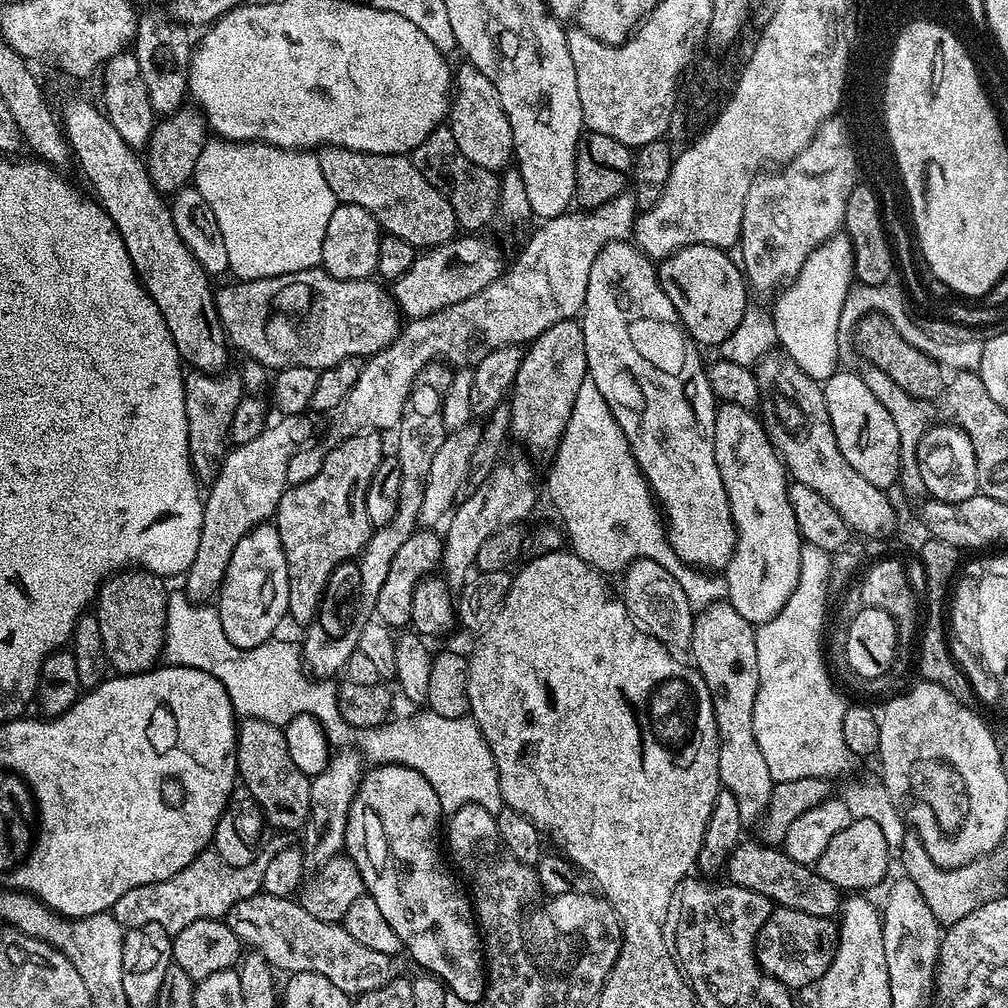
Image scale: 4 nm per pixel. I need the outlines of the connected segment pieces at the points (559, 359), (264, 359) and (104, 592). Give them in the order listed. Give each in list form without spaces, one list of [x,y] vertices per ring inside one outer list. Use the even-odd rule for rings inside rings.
[[[573,318],[554,322],[536,340],[527,345],[522,362],[518,366],[518,374],[512,383],[510,403],[512,405],[511,435],[517,436],[526,447],[538,455],[555,453],[566,430],[566,422],[570,422],[570,414],[574,410],[574,398],[578,398],[578,386],[589,379],[586,362],[586,342],[580,329],[580,320]]]
[[[317,266],[274,278],[241,280],[232,284],[225,288],[217,287],[214,292],[218,318],[228,335],[229,345],[235,351],[237,348],[238,351],[253,356],[258,363],[265,364],[271,370],[299,364],[323,370],[334,366],[334,362],[342,362],[342,358],[369,358],[390,346],[402,331],[402,313],[396,307],[393,293],[389,289],[387,292],[383,283],[372,278],[343,280],[334,278],[323,266]]]
[[[129,566],[121,571],[112,573],[100,585],[94,601],[94,613],[102,630],[102,645],[105,646],[105,656],[109,665],[119,675],[133,676],[139,672],[150,672],[157,667],[164,650],[164,635],[168,625],[169,589],[164,589],[165,577],[155,576],[144,568]]]

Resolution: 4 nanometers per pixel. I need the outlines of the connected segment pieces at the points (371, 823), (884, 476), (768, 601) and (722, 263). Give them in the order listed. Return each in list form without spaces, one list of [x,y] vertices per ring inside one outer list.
[[[405,764],[373,767],[360,781],[360,789],[350,806],[343,851],[352,859],[354,866],[358,866],[367,895],[378,902],[378,910],[382,910],[386,922],[390,922],[394,934],[398,934],[404,943],[404,952],[412,955],[413,962],[421,964],[425,973],[443,980],[455,999],[457,996],[464,1004],[479,1005],[486,987],[482,936],[469,893],[455,875],[452,877],[448,873],[449,865],[442,855],[442,813],[434,786],[430,786],[418,770],[407,768]]]
[[[838,370],[823,381],[822,387],[830,426],[834,430],[838,450],[842,450],[842,458],[846,458],[846,462],[866,478],[866,482],[881,490],[891,489],[899,474],[899,438],[890,412],[856,372]]]
[[[721,403],[714,418],[714,454],[736,527],[736,549],[726,569],[726,599],[742,618],[759,626],[777,616],[794,592],[802,541],[790,506],[790,477],[784,461],[768,439],[767,427],[752,416],[755,415],[742,406]]]
[[[695,244],[679,248],[673,256],[666,257],[658,264],[660,285],[666,298],[670,298],[674,310],[679,314],[685,333],[700,346],[719,346],[729,338],[750,305],[750,290],[741,265],[728,255],[723,248]]]

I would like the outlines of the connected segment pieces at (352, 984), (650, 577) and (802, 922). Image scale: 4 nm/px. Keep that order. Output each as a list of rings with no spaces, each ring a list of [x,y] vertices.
[[[267,894],[247,896],[245,900],[238,902],[229,910],[226,922],[230,930],[234,930],[234,934],[240,939],[241,945],[262,953],[277,973],[313,972],[322,974],[322,978],[330,978],[330,982],[334,982],[334,986],[338,986],[338,990],[342,990],[350,998],[378,990],[386,986],[386,982],[390,982],[397,975],[396,968],[392,965],[395,964],[393,957],[378,954],[378,950],[370,950],[370,946],[362,946],[362,942],[357,942],[347,932],[343,923],[322,922],[322,918],[314,918],[314,914],[304,909],[303,903],[286,896]]]
[[[655,559],[636,560],[623,573],[622,599],[629,616],[646,635],[652,636],[659,644],[665,644],[670,649],[688,650],[692,646],[694,607],[688,601],[689,589],[680,585],[680,578],[677,573],[664,568]]]
[[[776,906],[756,935],[756,961],[765,974],[789,990],[808,988],[811,984],[813,987],[826,974],[836,953],[837,943],[838,924],[835,919]]]

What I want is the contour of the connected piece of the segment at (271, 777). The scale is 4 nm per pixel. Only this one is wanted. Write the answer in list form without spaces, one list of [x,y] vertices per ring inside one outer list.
[[[244,718],[239,721],[236,729],[236,771],[239,783],[246,790],[250,790],[250,794],[254,794],[254,803],[259,806],[261,817],[267,823],[269,820],[274,826],[273,829],[281,833],[295,833],[303,829],[312,809],[312,782],[305,772],[298,770],[294,758],[290,758],[290,746],[286,742],[281,725],[262,722],[262,718]]]

